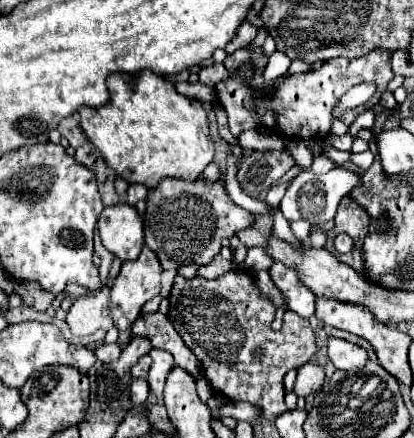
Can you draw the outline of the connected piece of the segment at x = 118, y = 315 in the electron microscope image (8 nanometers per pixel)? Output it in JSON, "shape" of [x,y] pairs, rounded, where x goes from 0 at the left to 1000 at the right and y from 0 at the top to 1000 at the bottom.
{"shape":[[[345,564],[341,582],[331,596],[302,596],[273,655],[268,655],[268,692],[263,692],[263,710],[268,724],[278,733],[278,747],[287,751],[287,788],[302,792],[316,779],[316,747],[321,733],[341,719],[345,696],[374,678],[389,664],[389,605],[379,600],[379,582],[370,582],[370,573],[360,573],[360,564]]]}

